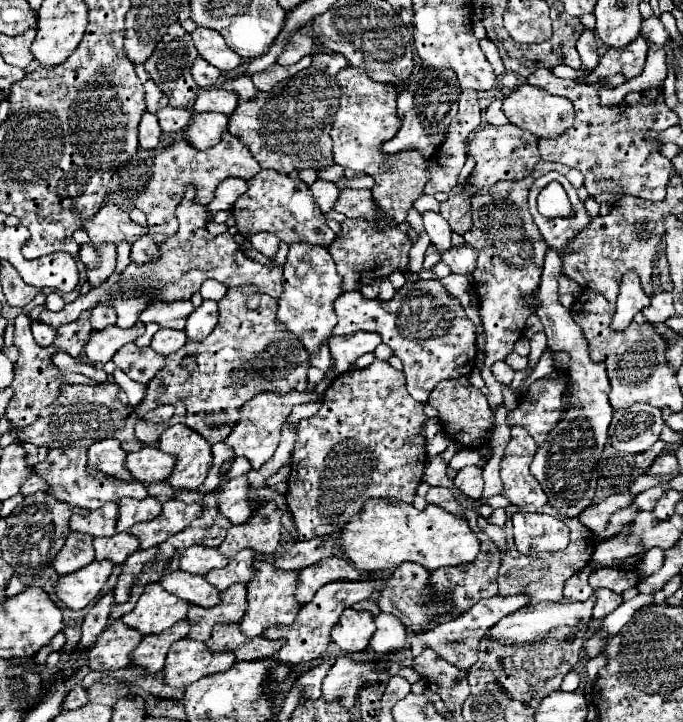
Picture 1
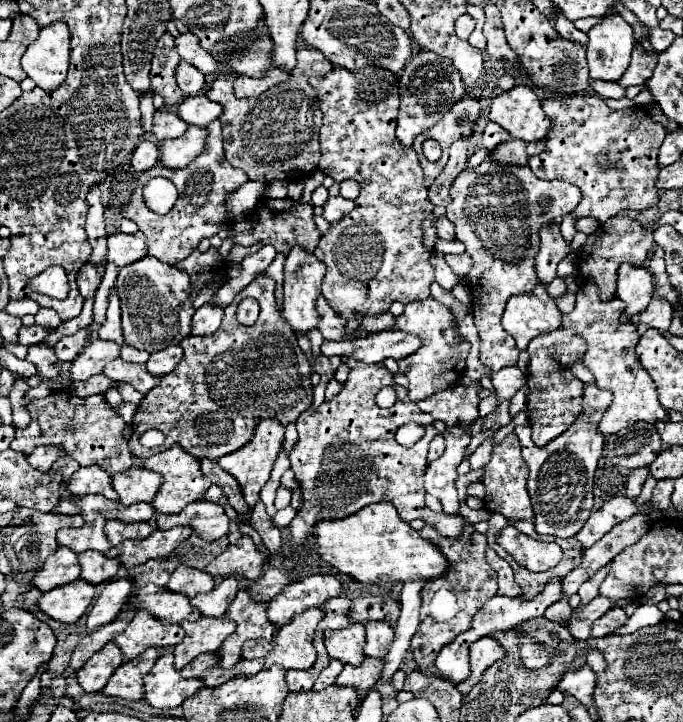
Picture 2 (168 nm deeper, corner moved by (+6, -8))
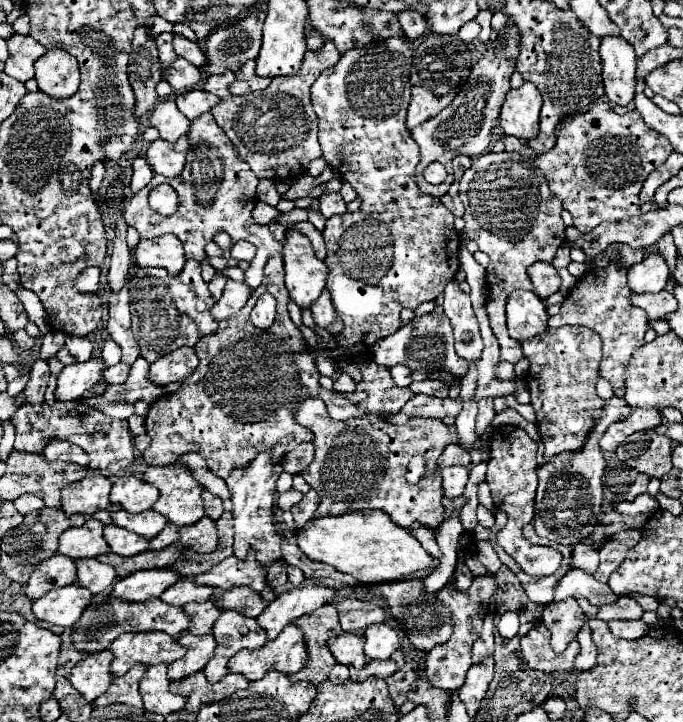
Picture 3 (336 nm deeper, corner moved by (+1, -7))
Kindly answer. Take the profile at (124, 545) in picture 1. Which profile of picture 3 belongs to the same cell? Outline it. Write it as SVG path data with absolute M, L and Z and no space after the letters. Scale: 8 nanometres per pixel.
M97 558L75 560L75 566L77 566L77 584L87 586L93 594L107 590L113 584L113 580L117 578L113 568L99 562Z

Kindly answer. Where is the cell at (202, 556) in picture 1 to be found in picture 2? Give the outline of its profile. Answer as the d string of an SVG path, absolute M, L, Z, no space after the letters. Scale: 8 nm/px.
M180 565L176 573L172 573L168 581L168 591L182 593L186 597L194 597L198 593L208 593L216 585L214 577L208 577L208 573L200 569L188 569L186 565Z

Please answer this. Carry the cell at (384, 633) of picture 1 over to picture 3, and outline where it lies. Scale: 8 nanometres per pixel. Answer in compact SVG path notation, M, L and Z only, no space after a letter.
M373 624L365 630L365 654L367 658L387 660L399 648L399 636L389 624Z

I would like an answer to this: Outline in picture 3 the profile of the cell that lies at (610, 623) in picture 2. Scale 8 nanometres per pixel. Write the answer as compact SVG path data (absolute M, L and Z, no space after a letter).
M611 620L607 624L609 624L609 630L613 632L613 636L627 638L627 640L637 640L637 638L645 636L649 630L649 626L643 624L641 620Z

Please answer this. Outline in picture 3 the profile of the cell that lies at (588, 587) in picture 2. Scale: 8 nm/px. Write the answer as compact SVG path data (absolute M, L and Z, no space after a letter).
M585 618L585 624L581 626L581 632L577 634L577 640L579 640L579 646L581 646L581 652L575 660L575 668L579 672L583 670L589 670L597 664L597 648L593 644L593 638L591 638L591 628L589 628L589 618Z

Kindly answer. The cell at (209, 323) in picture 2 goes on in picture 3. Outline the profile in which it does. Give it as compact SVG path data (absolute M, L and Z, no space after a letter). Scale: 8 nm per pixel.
M229 280L227 286L225 286L225 292L221 296L221 300L215 302L215 306L211 308L213 318L217 322L221 322L221 320L227 320L229 316L233 316L239 308L245 306L249 294L251 294L251 288L245 282L233 282L233 280Z

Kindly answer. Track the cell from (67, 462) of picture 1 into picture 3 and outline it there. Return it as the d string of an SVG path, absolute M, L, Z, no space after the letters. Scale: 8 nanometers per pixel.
M109 510L109 514L117 526L123 526L145 538L157 536L157 532L161 532L161 528L165 528L165 524L167 524L165 516L161 516L159 512L153 512L153 510L145 510L139 514L131 514L125 510L115 510L115 512Z

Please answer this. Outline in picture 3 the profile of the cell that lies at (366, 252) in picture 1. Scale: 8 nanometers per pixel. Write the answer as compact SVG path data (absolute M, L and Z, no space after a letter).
M395 36L345 52L339 62L321 72L311 86L311 102L319 116L319 144L323 158L337 176L355 188L363 202L353 214L329 218L323 230L327 242L325 264L329 268L327 290L331 292L337 316L345 324L343 340L323 342L323 348L349 348L347 351L337 350L342 353L340 356L329 356L335 362L367 356L367 348L375 340L385 338L403 326L399 320L403 308L417 308L421 302L435 300L443 292L447 280L459 270L459 232L453 226L453 214L435 196L423 196L415 182L419 148L411 138L411 132L405 128L405 114L411 98L409 70L411 46Z

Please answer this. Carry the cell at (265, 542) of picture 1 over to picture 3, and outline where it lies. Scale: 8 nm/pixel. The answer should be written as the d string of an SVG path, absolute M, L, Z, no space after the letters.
M253 548L249 550L249 556L245 560L237 560L237 556L229 556L223 562L215 564L209 572L197 576L195 582L207 586L219 586L223 590L231 586L251 586L257 592L261 592L267 586L265 570L261 568L261 564L257 564L257 558L253 556Z

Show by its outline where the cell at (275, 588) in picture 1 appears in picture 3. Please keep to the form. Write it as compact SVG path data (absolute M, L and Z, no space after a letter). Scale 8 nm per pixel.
M221 612L213 626L217 640L215 656L205 666L209 682L219 682L229 672L229 660L243 648L261 648L267 642L267 632L255 622L255 618L241 616L239 612Z

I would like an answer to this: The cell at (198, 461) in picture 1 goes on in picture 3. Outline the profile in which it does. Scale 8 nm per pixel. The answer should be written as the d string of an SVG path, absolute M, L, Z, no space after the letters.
M181 462L167 466L149 466L143 474L145 482L159 488L161 496L153 504L153 510L163 514L177 526L189 526L205 516L201 494L205 488L193 480L191 472Z

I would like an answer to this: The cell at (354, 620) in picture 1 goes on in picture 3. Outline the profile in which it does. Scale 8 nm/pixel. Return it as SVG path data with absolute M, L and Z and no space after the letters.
M345 632L345 634L339 634L333 640L329 640L329 650L333 652L333 656L339 664L361 670L367 664L363 644L365 644L365 638L361 634Z

